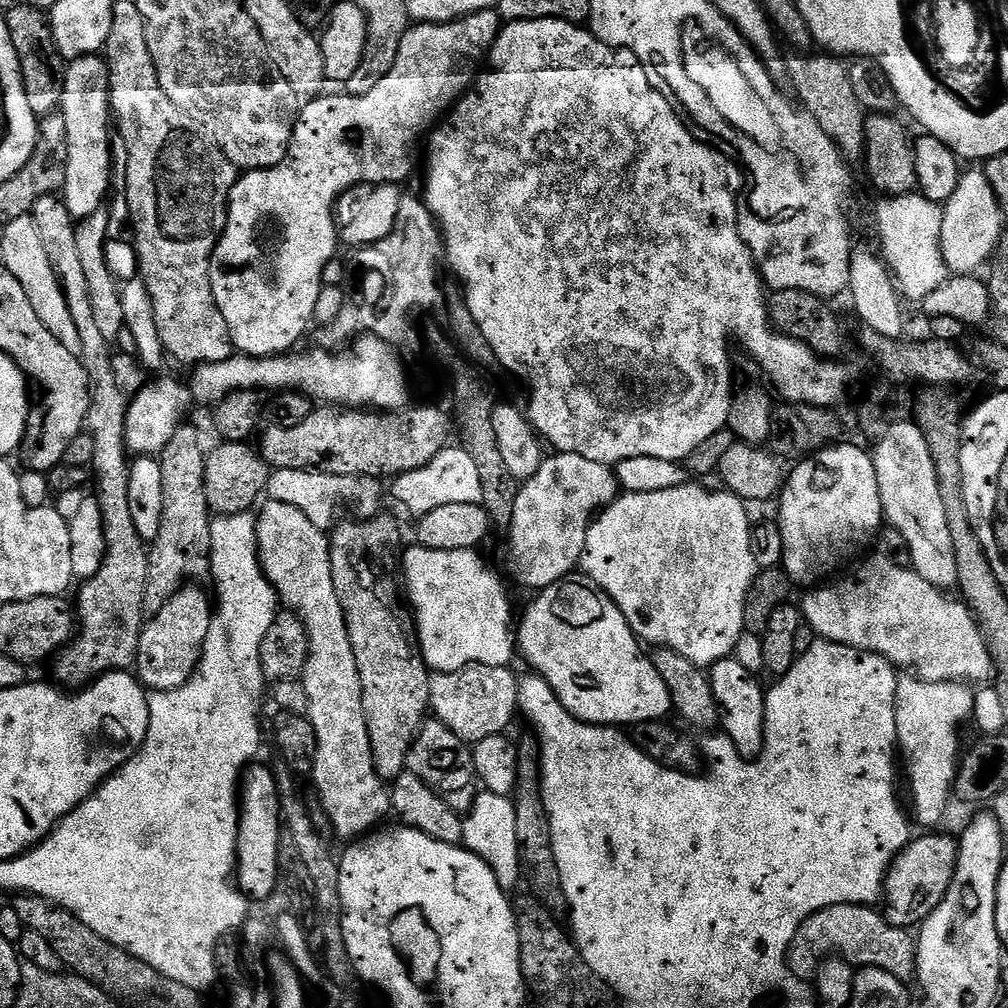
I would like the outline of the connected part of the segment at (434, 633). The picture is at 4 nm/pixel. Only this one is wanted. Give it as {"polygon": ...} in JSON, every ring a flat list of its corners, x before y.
{"polygon":[[407,548,402,552,402,588,414,613,414,635,420,655,429,669,453,672,471,664,509,667,513,663,512,655,515,657,518,652,514,616,512,620,503,582,488,569,487,562,479,556,481,553,471,548]]}

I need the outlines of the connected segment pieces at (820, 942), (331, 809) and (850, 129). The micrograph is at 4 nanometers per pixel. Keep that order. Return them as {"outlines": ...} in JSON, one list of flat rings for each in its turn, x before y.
{"outlines":[[[839,904,818,910,806,918,788,947,788,969,799,980,808,982,815,977,820,964,833,954,860,968,881,968,905,982,913,979,916,970,913,933,907,928,894,926,887,916,872,906]],[[268,500,265,505,256,516,256,548,260,551,260,569,271,582,279,603,304,623,308,635,308,661,304,664,302,681,308,699,306,715,314,726,316,735,316,756,312,760,310,777,316,783,320,804,324,807,333,830,344,842,352,842,371,833,379,825,376,823,384,815,389,815,392,798,389,785,376,773,370,750,370,734,362,706,362,682,358,674,358,662,354,662,354,646,350,646,350,634,346,630,342,602,338,602,338,594,334,590,330,536,327,531,314,526,314,522,310,522,310,518,306,518,306,514,302,514,302,510,295,506,286,506,286,502,277,500]],[[792,54,787,57,788,74,787,79,792,80,792,86,796,90,797,96,800,98,799,103,802,105,803,111,814,118,814,122,818,122,818,126,822,126,822,130,826,134,826,138,832,140,832,144,844,157,849,165,859,165,864,158,864,122,866,113,864,107,858,102,858,98,854,98,854,89,850,82,849,65,843,59,837,58,831,54]]]}

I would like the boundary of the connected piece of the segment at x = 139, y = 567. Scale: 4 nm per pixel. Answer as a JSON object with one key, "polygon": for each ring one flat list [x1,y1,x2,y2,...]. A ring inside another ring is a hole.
{"polygon":[[59,195,38,198,34,202,31,213,34,226,38,226,38,238,42,238,42,246,46,246,46,258,50,258,50,266,54,266,54,274,60,280,62,294,66,294,66,306,70,306,70,315,74,318,74,327,78,330,80,347,80,365,86,370,88,379,88,418,86,431,94,438,94,458,90,465,90,476,96,480,94,498,102,510,102,530,106,538,104,561,89,580,79,585,80,593,74,599,74,611,78,621,78,631,67,646,60,649,58,655,51,661,52,672,56,675,55,683,64,690,79,690,87,688,93,680,105,676,108,672,128,670,136,663,136,651,140,645,140,631,144,629,146,617,143,610,143,595,146,594,148,553,146,542,134,527,134,517,130,511,130,453,126,442,126,414,130,397,118,390,118,382,114,378,112,358,113,345,102,334,94,319,94,305,90,303,90,286,86,283,86,274,82,271,82,262,78,255,78,240,76,238,77,221,72,219,70,210,66,210,63,199]]}

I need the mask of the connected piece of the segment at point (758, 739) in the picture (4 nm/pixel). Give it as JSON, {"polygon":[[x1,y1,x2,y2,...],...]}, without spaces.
{"polygon":[[735,658,719,660,710,669,710,679,714,698,720,707,720,724,723,735,734,742,738,754,746,761,758,759,764,752,764,723,766,722,766,706,764,697,766,695,765,685,760,685,757,677,742,662]]}

